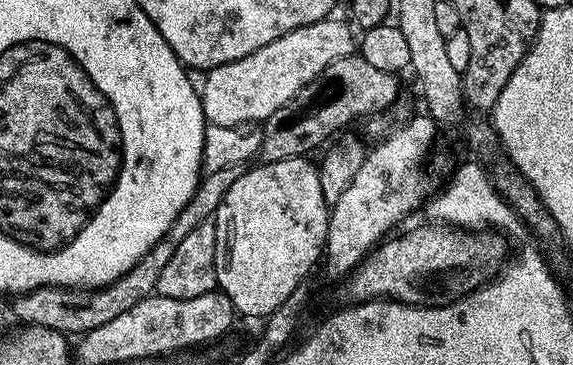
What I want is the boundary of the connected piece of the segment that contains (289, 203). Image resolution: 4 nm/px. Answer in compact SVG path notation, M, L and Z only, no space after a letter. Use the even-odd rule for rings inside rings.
M297 156L280 162L259 163L259 168L247 167L232 190L218 207L212 221L216 230L216 278L218 288L230 299L235 313L242 316L267 318L284 302L292 290L305 281L314 263L321 261L330 225L330 208L320 190L317 167L309 159Z

